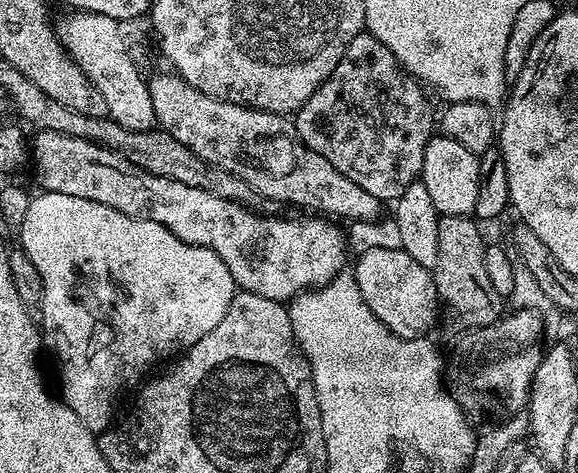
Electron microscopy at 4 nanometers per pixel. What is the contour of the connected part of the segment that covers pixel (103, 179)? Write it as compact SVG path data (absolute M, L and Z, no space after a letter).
M38 131L35 136L32 139L34 179L42 191L68 193L68 197L84 197L88 201L108 205L128 217L151 219L164 225L164 229L168 229L188 245L212 249L212 253L216 253L216 257L220 257L220 261L228 265L228 273L232 273L235 288L285 304L303 291L313 291L316 287L328 285L328 281L335 279L347 266L346 239L338 228L341 226L329 218L281 219L278 215L257 215L256 212L249 211L251 208L247 204L216 197L216 193L194 189L192 185L184 185L181 181L172 181L168 177L156 177L156 173L148 173L132 165L132 161L120 157L120 153L112 153L92 141L68 137L55 131Z

